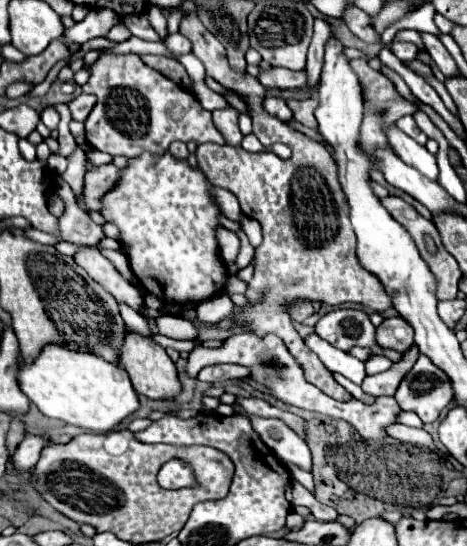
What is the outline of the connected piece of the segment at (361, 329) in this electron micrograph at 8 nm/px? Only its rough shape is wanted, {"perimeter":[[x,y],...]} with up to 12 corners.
{"perimeter":[[333,310],[315,324],[319,338],[343,352],[363,346],[391,362],[403,356],[375,344],[361,310]]}

